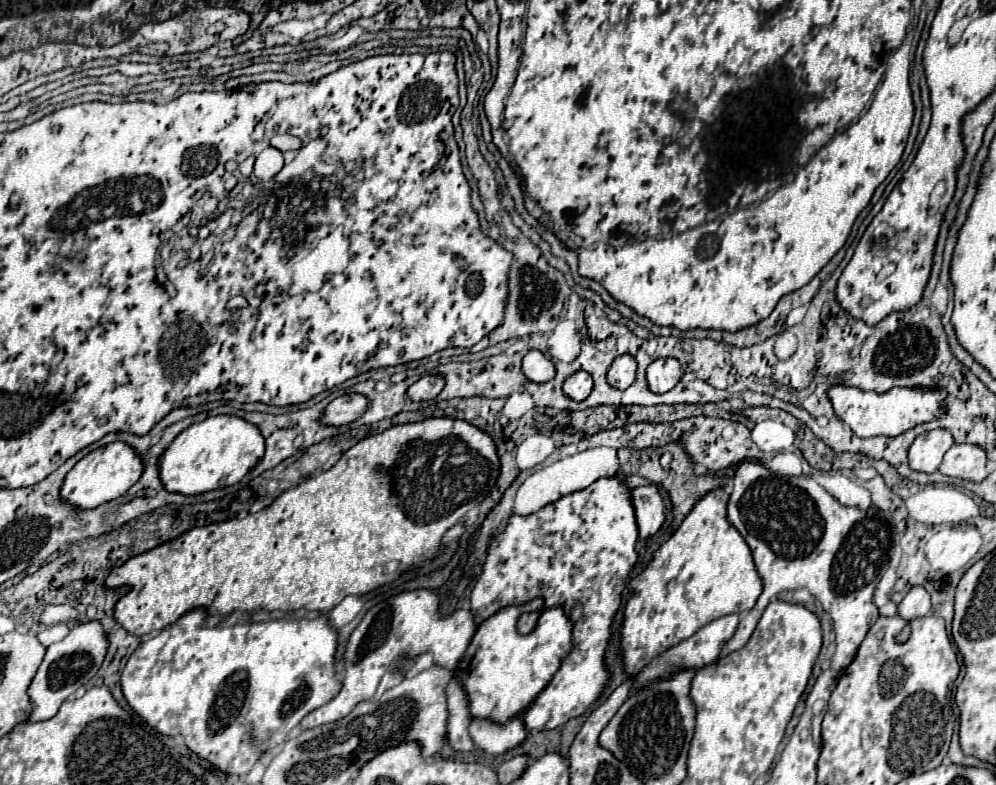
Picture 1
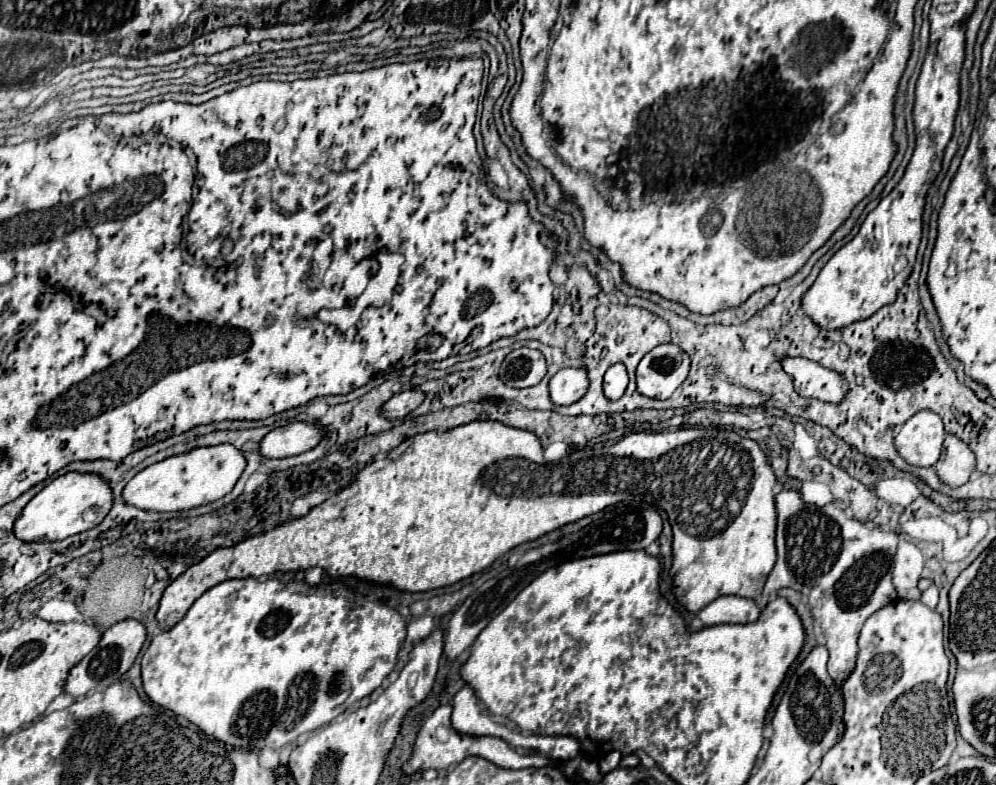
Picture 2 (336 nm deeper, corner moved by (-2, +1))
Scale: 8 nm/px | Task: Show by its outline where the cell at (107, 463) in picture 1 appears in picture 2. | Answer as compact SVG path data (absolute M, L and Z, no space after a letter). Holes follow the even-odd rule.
M66 473L54 481L50 481L18 515L14 523L16 539L24 543L32 541L60 541L82 531L96 527L112 507L112 491L110 485L100 475L82 475L82 473Z

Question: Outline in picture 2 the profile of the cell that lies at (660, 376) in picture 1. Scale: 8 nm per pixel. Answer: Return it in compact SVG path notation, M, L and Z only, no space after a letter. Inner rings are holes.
M674 343L654 347L636 369L638 393L654 399L668 399L678 385L688 377L690 359Z

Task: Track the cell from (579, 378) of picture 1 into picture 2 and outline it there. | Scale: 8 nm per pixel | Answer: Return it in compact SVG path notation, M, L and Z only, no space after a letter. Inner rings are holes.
M560 369L548 383L550 399L556 405L572 405L588 391L588 375L584 369Z

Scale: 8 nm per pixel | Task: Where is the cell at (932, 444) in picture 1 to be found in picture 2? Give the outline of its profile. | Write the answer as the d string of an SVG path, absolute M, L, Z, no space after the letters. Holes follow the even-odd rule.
M918 411L904 421L894 437L900 457L916 467L932 467L944 443L942 419L932 411Z

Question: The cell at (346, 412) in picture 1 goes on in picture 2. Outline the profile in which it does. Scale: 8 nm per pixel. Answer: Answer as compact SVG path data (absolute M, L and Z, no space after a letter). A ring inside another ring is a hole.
M288 423L284 427L272 429L262 441L260 441L260 453L268 459L284 459L300 455L312 447L316 447L322 439L324 431L320 425L310 423Z

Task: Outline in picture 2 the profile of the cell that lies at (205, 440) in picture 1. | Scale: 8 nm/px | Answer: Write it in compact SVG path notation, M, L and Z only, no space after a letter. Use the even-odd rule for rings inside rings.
M228 443L214 447L200 447L182 455L168 457L166 461L160 461L140 471L126 483L122 499L124 503L142 511L184 511L200 507L230 493L234 483L242 475L244 467L246 461L242 453Z

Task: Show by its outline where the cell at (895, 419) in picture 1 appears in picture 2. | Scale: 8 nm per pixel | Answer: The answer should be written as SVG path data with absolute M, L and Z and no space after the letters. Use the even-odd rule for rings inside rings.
M782 357L782 369L794 379L794 389L802 397L812 397L828 403L840 403L848 391L846 381L814 361L800 357Z

